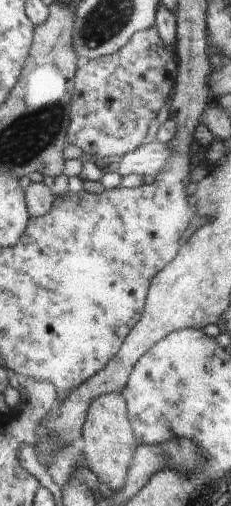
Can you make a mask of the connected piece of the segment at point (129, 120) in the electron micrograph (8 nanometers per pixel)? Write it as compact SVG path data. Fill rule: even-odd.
M152 26L135 32L118 52L86 61L79 66L75 72L75 84L72 90L67 144L76 146L83 153L93 154L97 158L121 157L136 150L158 112L162 108L170 109L175 93L177 62L176 46L167 48L158 30Z

